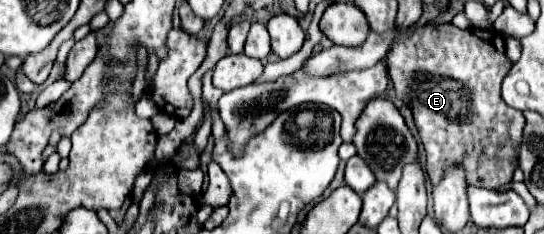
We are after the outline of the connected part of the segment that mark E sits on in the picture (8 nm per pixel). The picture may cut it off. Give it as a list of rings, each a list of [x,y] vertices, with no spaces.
[[[427,24],[409,34],[401,34],[399,40],[391,44],[387,54],[389,78],[393,80],[397,98],[401,102],[405,100],[413,110],[427,152],[427,176],[433,186],[441,182],[443,170],[451,164],[463,166],[465,180],[473,186],[503,186],[511,182],[513,170],[517,168],[517,148],[521,144],[525,118],[501,98],[501,82],[509,68],[511,60],[505,54],[505,36],[493,28],[461,30],[453,24],[439,24],[437,28]]]

